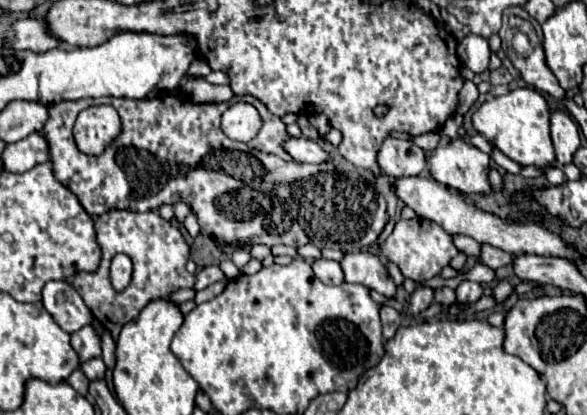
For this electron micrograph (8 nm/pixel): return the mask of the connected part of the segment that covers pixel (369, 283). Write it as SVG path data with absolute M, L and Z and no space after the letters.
M366 250L346 252L344 258L340 260L340 266L344 270L346 282L364 284L366 288L376 290L388 298L396 294L396 284L376 254Z

